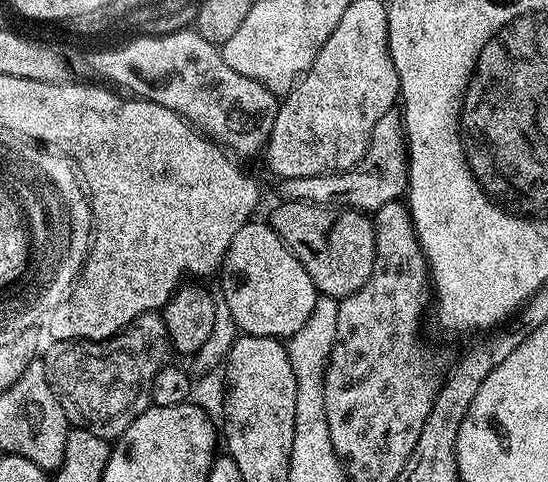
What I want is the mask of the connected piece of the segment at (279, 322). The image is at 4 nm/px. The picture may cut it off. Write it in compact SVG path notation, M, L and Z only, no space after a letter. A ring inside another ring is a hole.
M259 219L246 222L238 231L238 235L230 239L230 247L226 251L224 262L220 264L218 280L220 289L224 292L222 304L230 311L232 323L241 334L281 339L293 337L302 327L302 323L310 319L314 303L318 300L317 289L305 267L302 267L302 263L291 253L272 226L263 220L260 222Z

